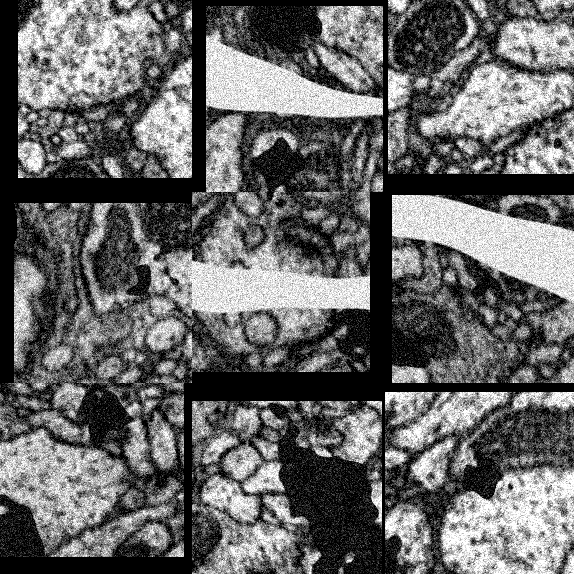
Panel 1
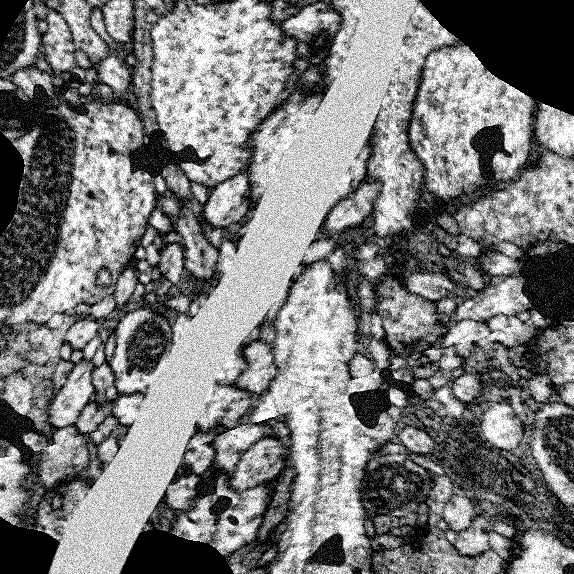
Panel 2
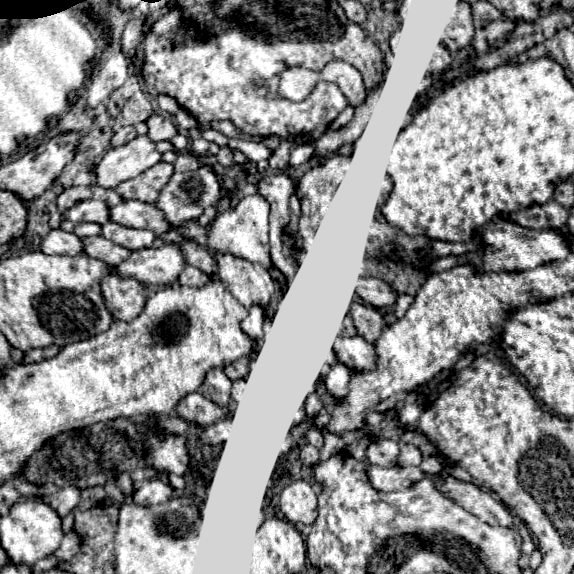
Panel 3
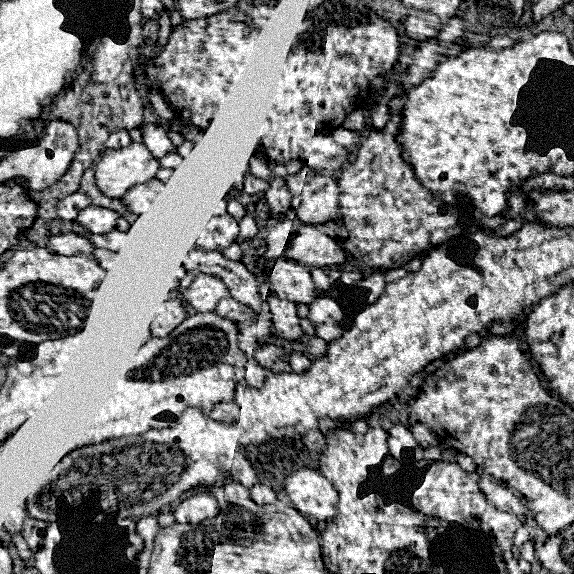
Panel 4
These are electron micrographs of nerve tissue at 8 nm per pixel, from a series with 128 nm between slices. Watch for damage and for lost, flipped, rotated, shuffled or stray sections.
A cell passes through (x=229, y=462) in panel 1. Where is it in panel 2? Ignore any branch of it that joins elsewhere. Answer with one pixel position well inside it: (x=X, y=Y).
(x=182, y=488)

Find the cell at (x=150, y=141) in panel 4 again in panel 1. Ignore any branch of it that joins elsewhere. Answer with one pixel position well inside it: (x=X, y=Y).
(x=165, y=335)

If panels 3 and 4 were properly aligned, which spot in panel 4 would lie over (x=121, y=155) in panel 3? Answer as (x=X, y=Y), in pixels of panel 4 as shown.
(x=108, y=169)

